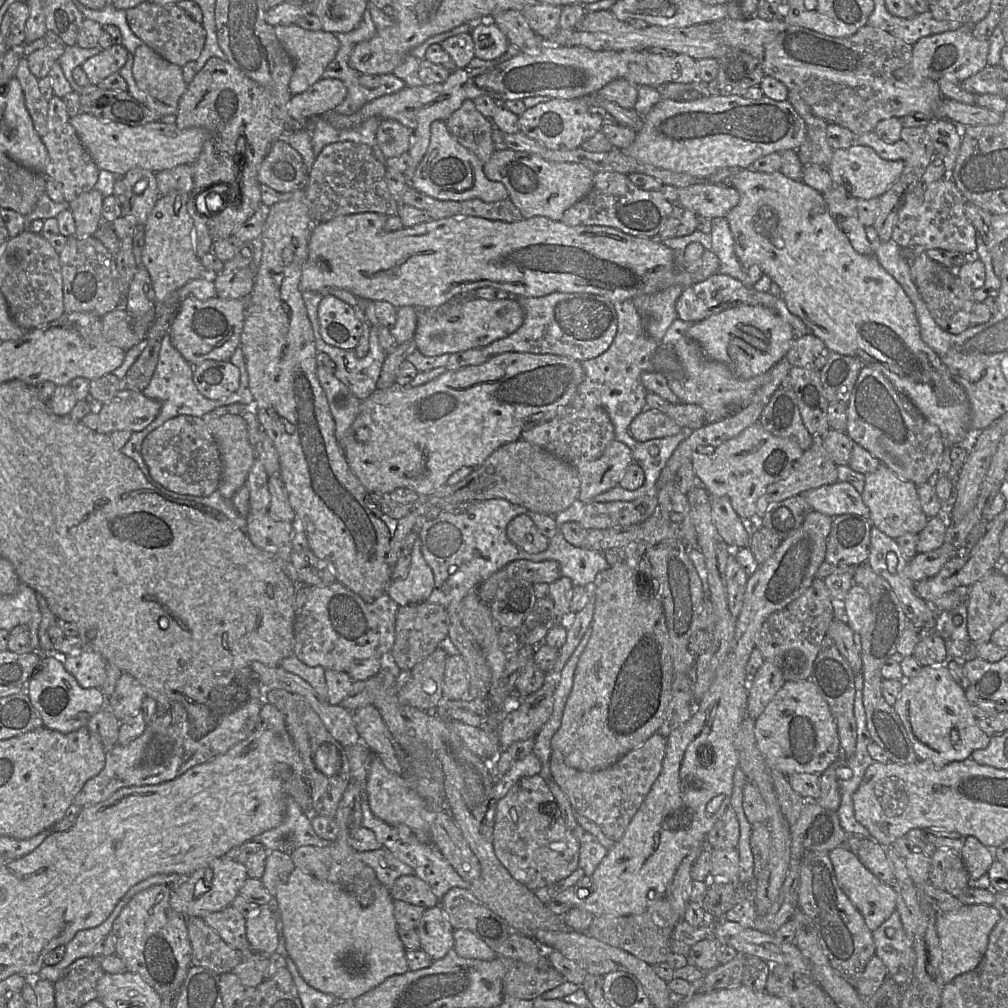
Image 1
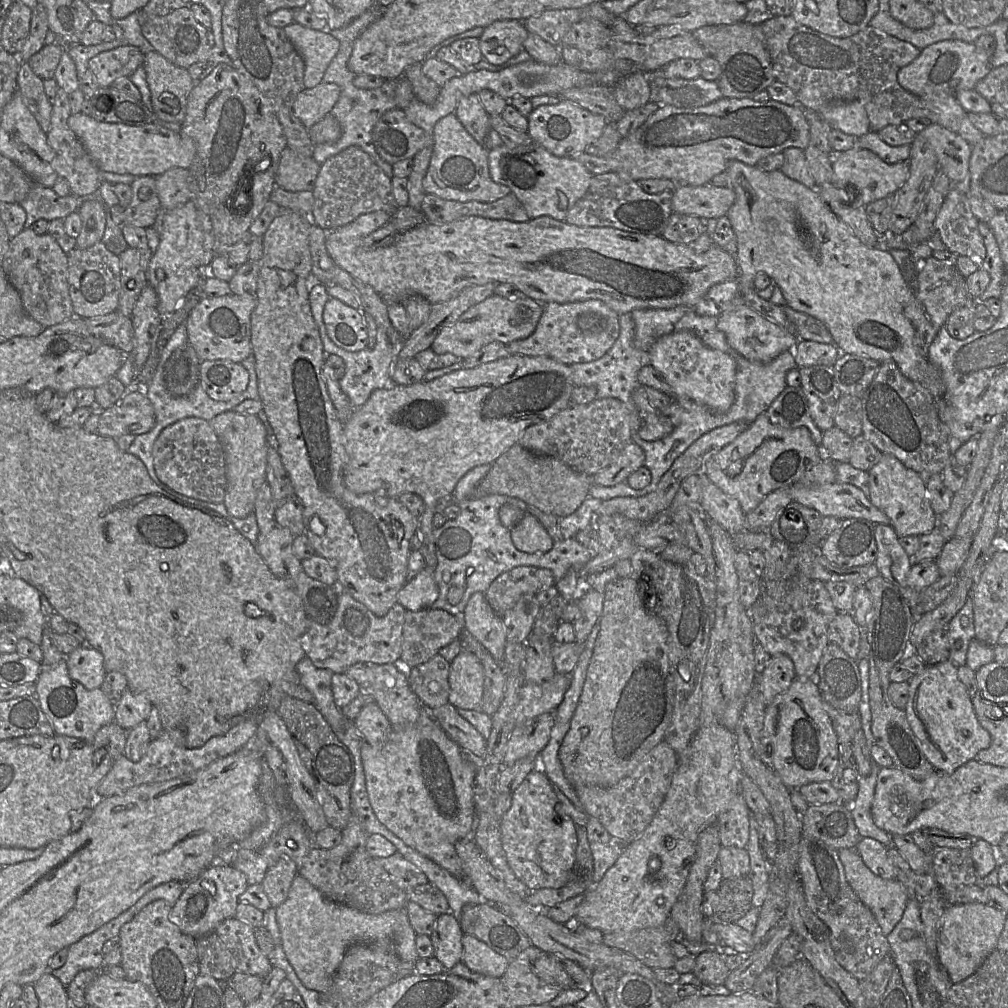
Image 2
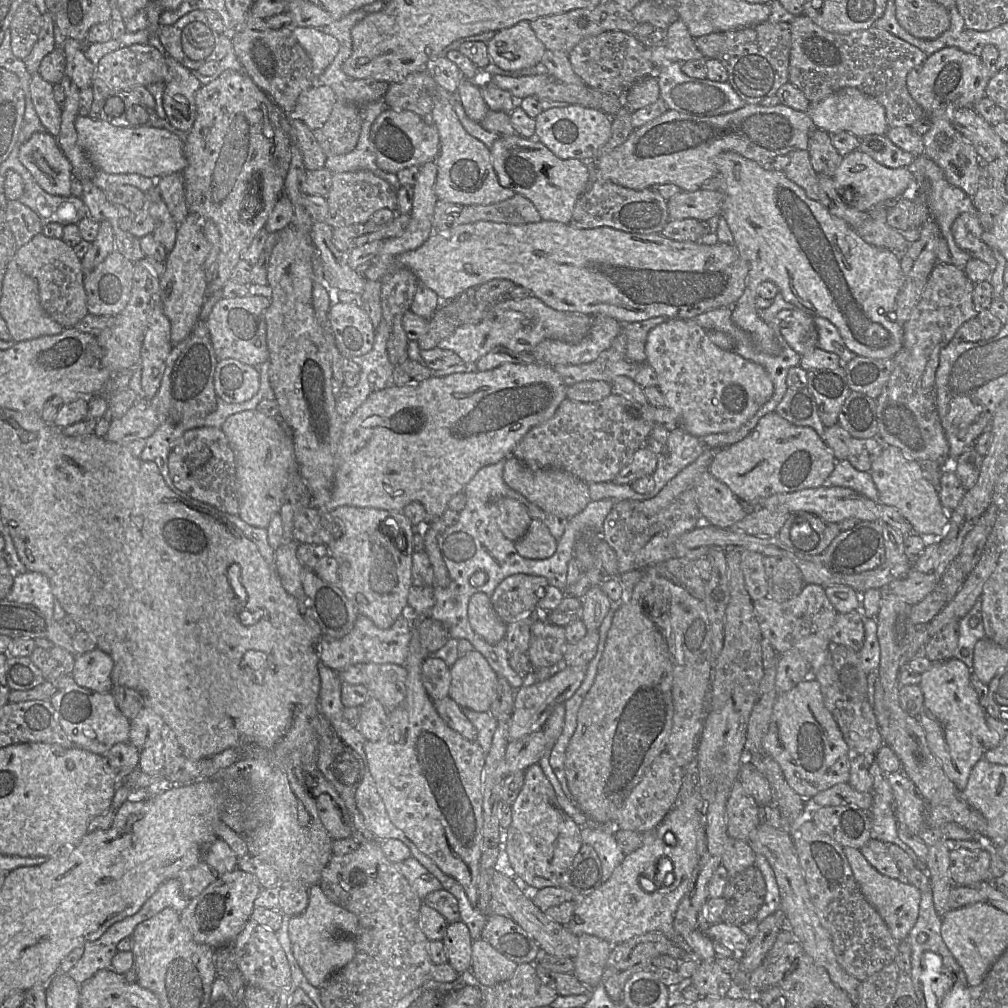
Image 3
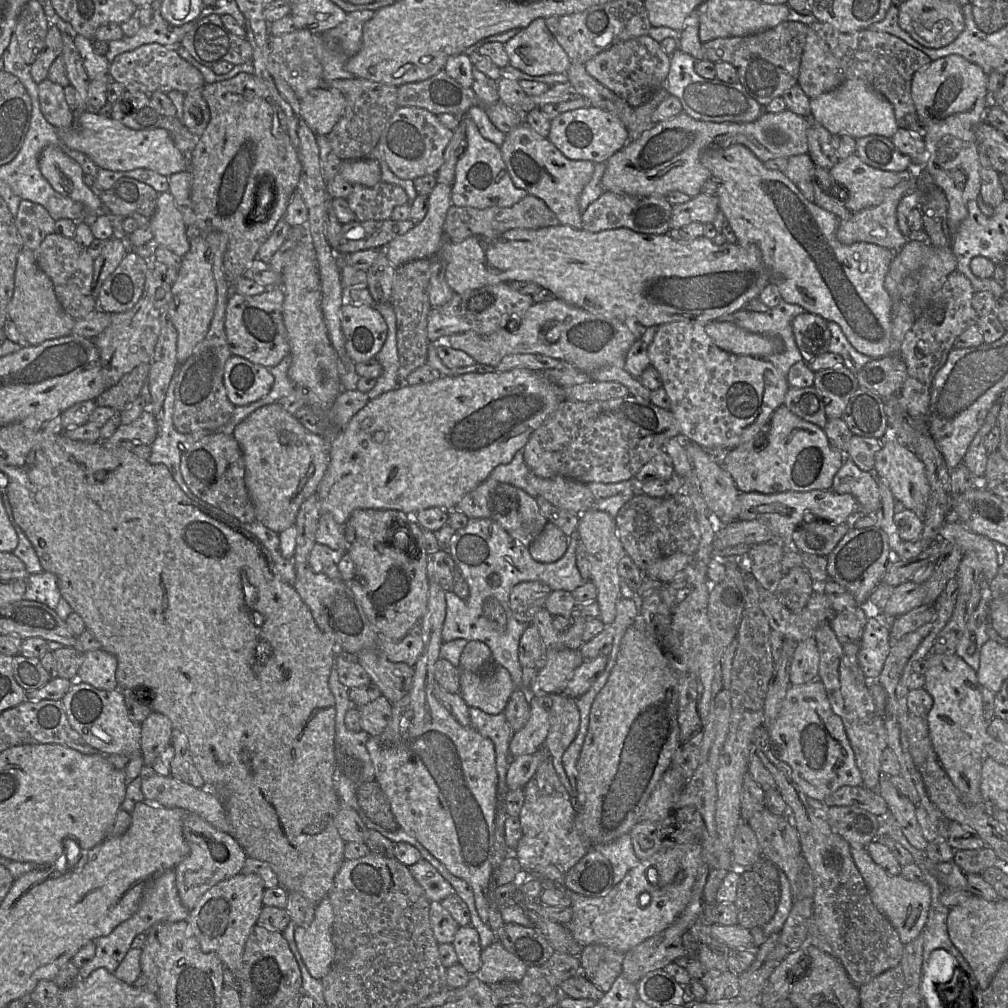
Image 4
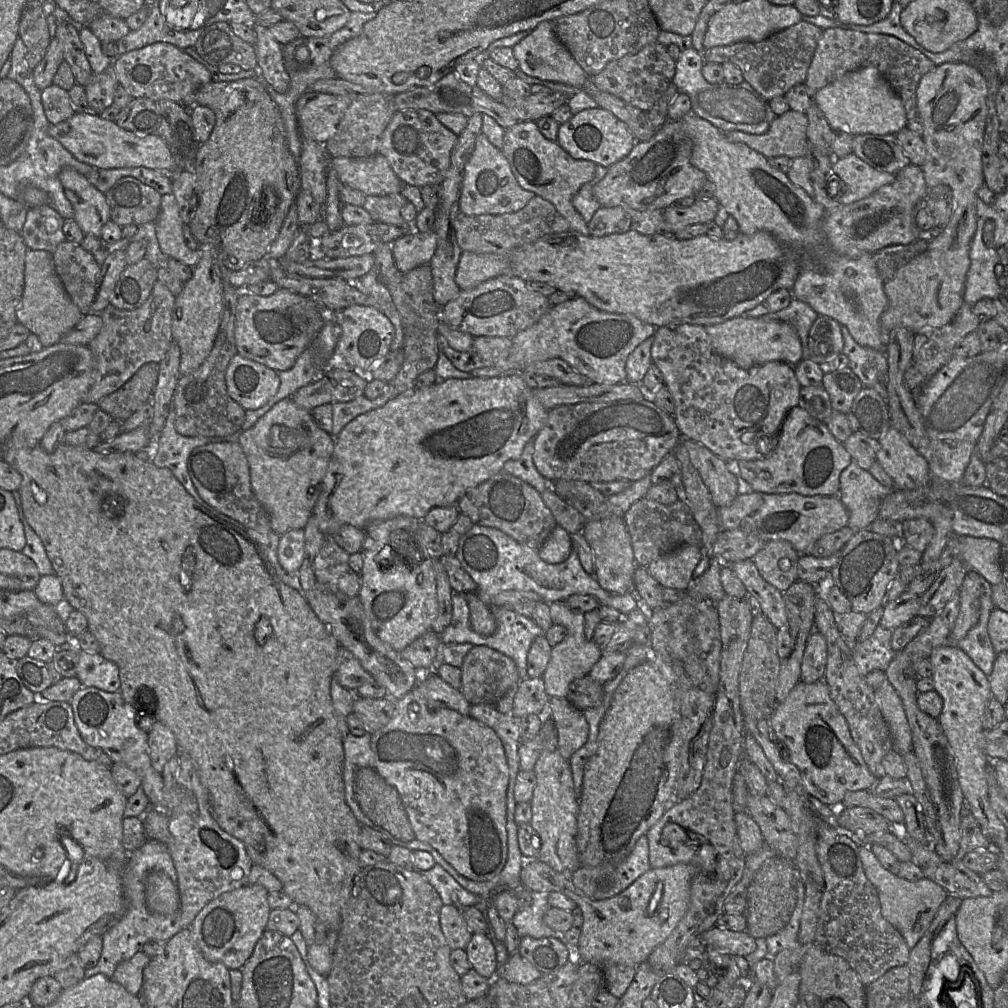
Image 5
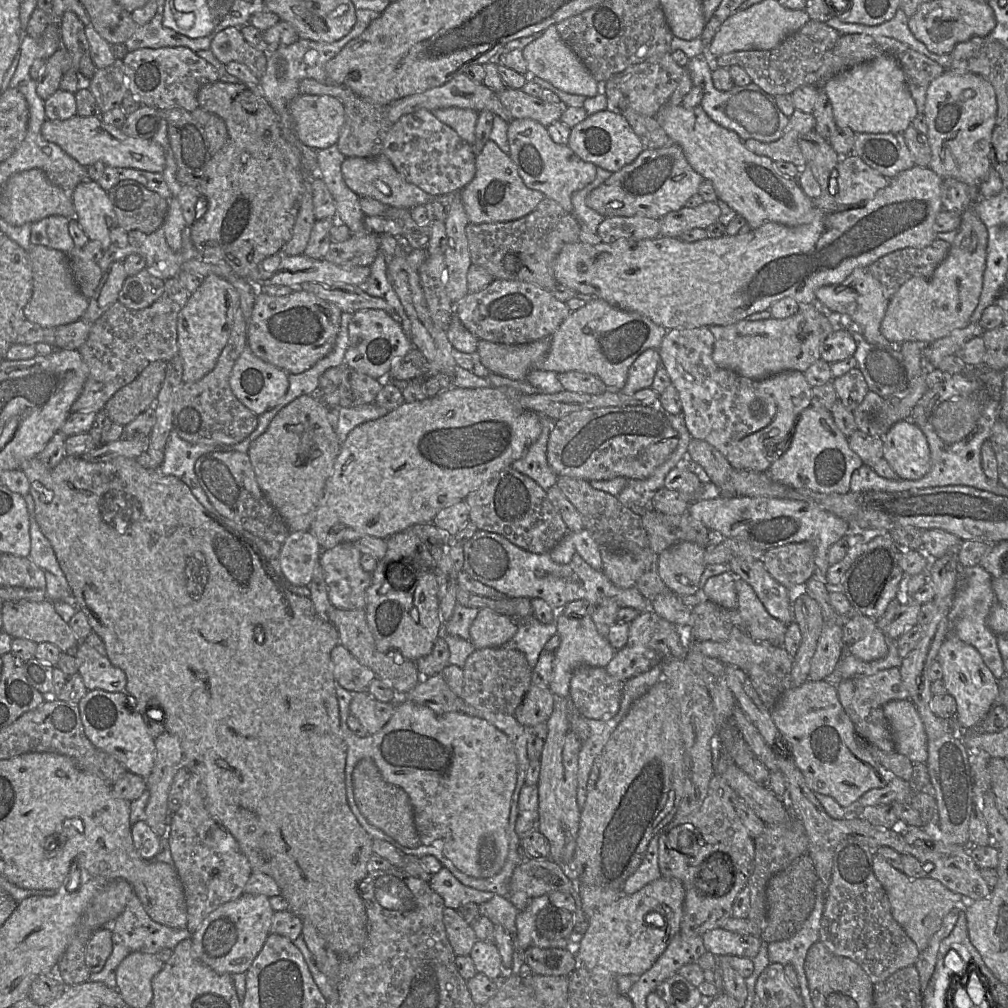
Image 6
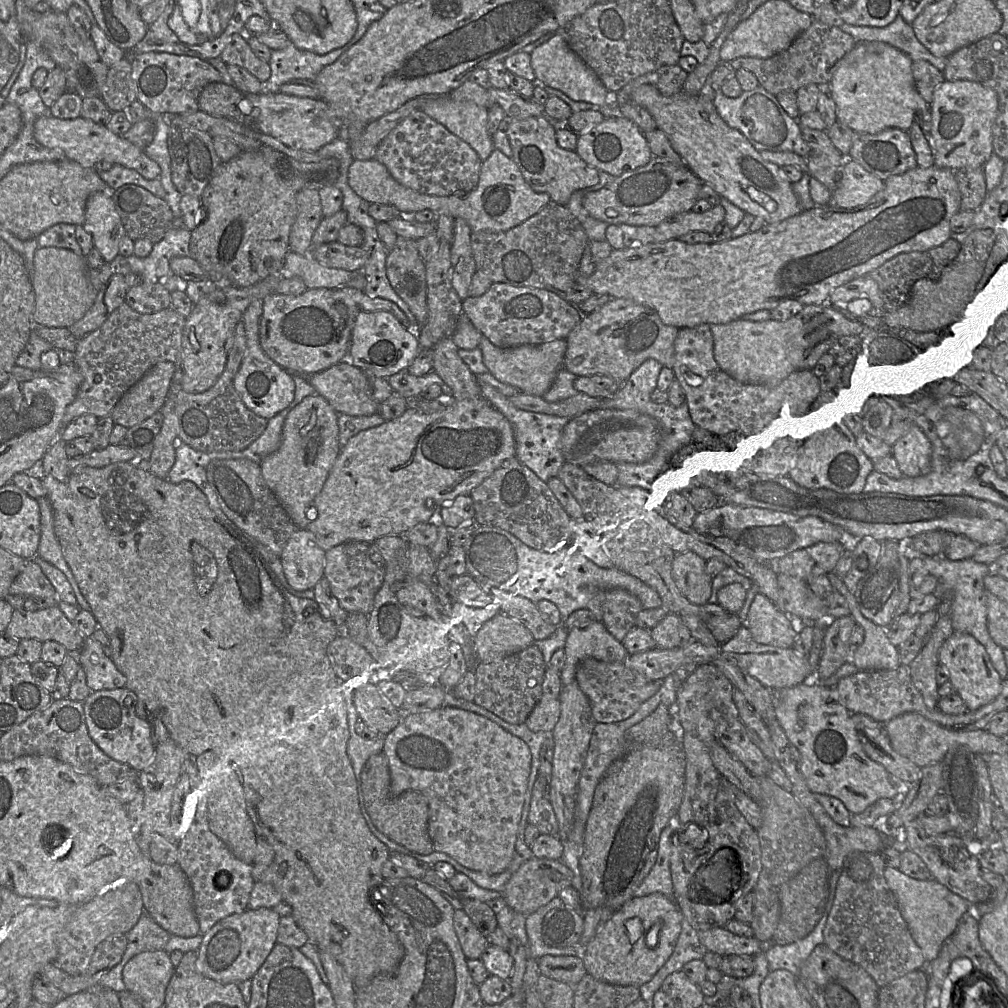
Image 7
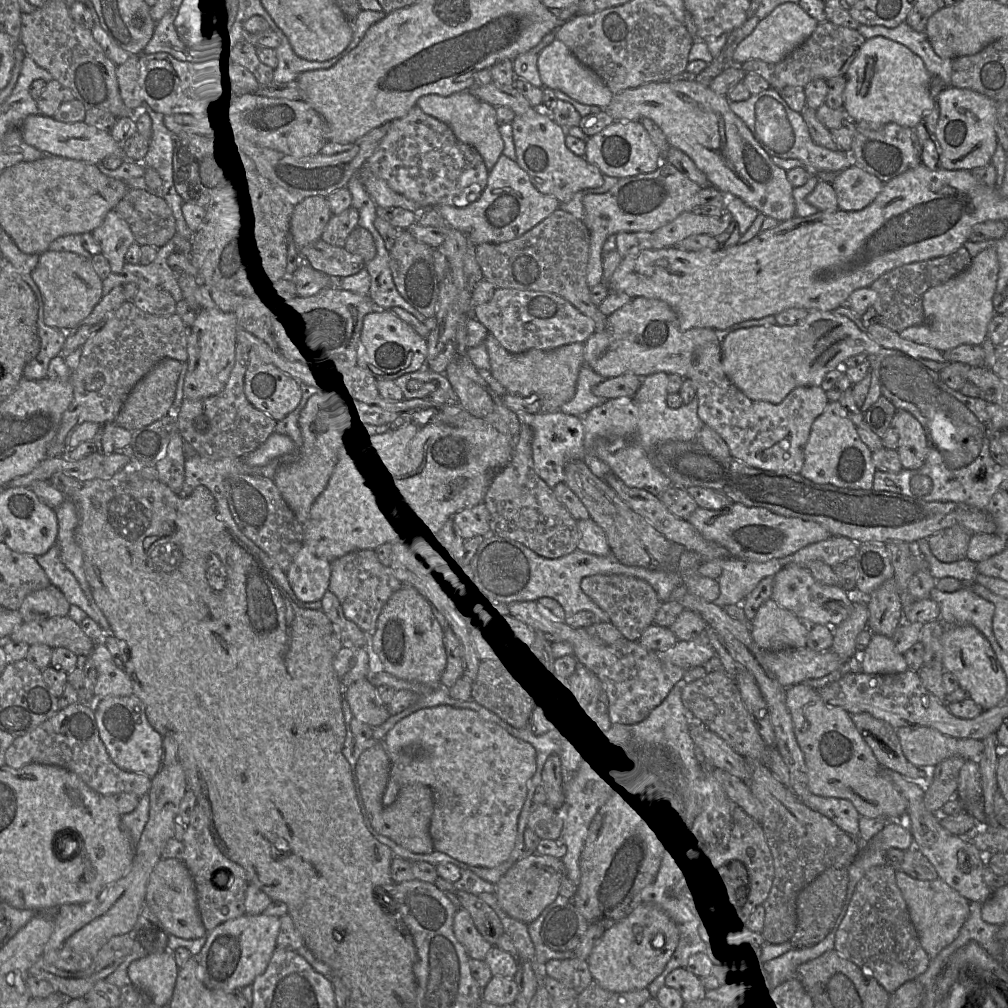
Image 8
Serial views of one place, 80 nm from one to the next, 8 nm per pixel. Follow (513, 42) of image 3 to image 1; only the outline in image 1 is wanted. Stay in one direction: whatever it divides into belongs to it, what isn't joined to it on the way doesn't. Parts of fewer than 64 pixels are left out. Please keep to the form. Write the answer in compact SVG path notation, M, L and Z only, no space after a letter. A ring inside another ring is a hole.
M491 21L474 23L470 35L474 42L475 57L482 60L497 60L510 45L505 34Z

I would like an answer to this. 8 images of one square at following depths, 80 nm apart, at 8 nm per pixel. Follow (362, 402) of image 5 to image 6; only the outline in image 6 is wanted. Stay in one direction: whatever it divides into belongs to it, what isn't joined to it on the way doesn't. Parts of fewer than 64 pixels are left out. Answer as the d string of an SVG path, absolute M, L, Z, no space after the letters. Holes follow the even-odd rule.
M375 403L338 408L338 423L335 430L338 441L342 444L350 431L356 426L376 420L387 414L387 412L386 409Z

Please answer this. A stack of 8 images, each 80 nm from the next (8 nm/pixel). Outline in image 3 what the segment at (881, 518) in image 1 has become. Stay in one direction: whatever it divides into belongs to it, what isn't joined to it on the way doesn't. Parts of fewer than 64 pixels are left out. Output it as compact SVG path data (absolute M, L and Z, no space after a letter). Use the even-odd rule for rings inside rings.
M884 445L870 470L879 493L879 502L896 508L911 524L912 531L927 539L943 536L949 514L942 507L937 489L925 478L919 462L906 458L895 446Z

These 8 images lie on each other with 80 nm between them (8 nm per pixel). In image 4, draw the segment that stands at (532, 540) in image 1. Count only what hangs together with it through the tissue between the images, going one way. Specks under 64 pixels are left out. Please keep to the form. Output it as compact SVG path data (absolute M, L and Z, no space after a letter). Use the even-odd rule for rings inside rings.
M548 522L541 534L528 546L532 558L550 563L559 560L568 547L568 536L556 525Z

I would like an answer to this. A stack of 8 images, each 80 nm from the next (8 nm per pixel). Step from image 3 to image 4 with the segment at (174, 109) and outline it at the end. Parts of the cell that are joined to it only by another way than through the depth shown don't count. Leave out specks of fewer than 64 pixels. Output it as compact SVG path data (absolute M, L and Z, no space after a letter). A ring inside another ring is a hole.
M196 88L184 94L181 123L196 137L200 137L210 121L210 110L202 97L202 89Z

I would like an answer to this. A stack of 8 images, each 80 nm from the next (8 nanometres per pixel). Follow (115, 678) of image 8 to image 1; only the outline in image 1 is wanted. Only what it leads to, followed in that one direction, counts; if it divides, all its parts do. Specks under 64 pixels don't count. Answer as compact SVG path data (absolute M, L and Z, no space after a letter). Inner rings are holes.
M83 649L63 657L63 664L84 688L101 688L106 680L106 661L97 652Z

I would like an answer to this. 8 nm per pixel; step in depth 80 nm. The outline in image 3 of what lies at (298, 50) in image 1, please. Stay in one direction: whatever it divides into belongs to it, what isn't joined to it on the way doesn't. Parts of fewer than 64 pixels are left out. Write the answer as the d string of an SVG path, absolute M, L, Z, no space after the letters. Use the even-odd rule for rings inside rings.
M296 26L292 33L312 61L312 72L316 84L316 79L332 64L338 54L340 43L320 28Z

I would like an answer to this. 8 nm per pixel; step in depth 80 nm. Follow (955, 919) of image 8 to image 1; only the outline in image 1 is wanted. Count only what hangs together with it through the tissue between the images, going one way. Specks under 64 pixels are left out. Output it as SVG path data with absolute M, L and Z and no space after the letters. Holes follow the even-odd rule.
M846 847L829 851L836 878L843 892L863 915L868 928L873 931L884 923L896 910L896 892L892 885L883 883L860 861L857 854Z

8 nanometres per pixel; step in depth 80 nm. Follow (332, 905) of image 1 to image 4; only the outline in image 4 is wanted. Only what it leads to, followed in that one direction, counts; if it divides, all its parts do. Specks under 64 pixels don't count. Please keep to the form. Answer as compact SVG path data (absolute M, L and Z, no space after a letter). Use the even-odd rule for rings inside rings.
M328 898L315 905L314 919L307 927L297 926L294 939L309 973L322 980L338 960L348 960L349 951L337 950L332 941L334 909Z

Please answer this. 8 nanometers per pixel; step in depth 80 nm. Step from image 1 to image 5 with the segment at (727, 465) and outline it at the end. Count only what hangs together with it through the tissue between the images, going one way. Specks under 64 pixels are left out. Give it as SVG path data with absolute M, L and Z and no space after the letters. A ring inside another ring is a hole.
M796 406L791 408L785 416L776 438L777 442L774 448L769 451L769 446L763 451L763 455L768 452L768 456L732 463L736 474L746 489L766 494L797 493L803 496L838 496L840 474L851 463L852 457L844 445L834 438L824 422L813 418L804 409Z

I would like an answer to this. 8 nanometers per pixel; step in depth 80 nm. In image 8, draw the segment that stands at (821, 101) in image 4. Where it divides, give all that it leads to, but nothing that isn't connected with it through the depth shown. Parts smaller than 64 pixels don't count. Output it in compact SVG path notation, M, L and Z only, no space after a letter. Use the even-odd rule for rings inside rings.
M885 37L867 39L850 64L845 77L843 108L861 126L879 128L888 123L915 128L936 106L931 97L931 74L923 60L904 45Z

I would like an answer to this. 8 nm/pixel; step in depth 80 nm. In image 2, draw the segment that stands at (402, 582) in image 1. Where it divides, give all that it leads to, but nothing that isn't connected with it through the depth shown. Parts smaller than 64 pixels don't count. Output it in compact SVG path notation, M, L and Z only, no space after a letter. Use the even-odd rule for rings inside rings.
M426 566L399 590L397 601L405 610L419 611L431 608L438 593L433 569Z

